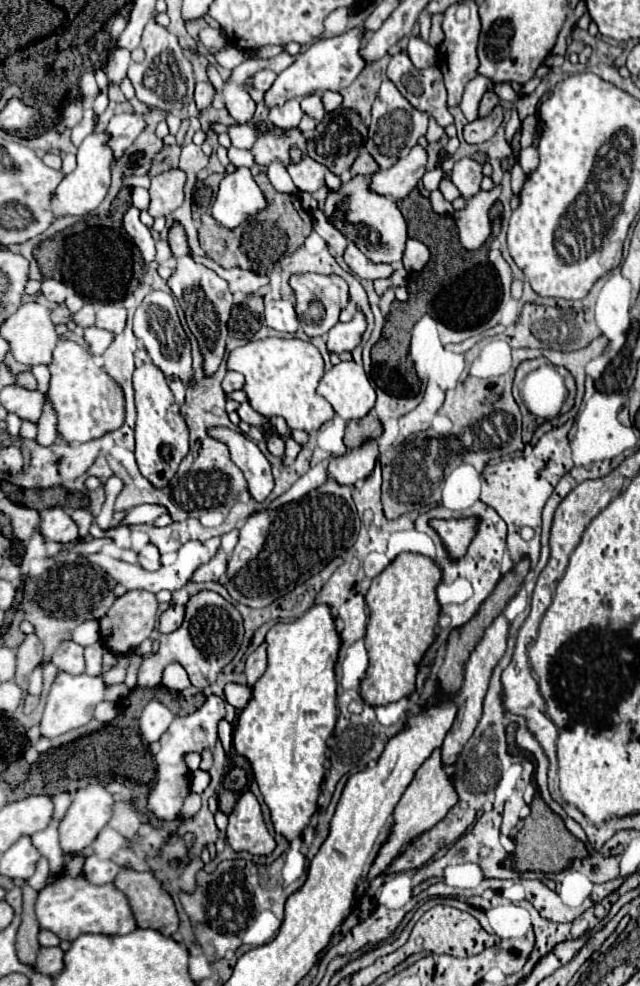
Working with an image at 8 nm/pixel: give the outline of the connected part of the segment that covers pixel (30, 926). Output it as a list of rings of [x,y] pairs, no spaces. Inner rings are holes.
[[[29,884],[23,886],[23,920],[17,932],[17,956],[23,964],[33,966],[35,956],[39,950],[39,922],[35,918],[35,900],[37,900],[37,890],[33,890]]]

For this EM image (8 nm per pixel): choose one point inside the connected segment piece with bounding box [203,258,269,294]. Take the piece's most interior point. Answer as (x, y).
(245, 281)

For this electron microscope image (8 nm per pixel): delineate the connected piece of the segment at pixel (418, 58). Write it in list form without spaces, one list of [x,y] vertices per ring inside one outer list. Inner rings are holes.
[[[419,36],[409,38],[407,52],[409,52],[409,58],[415,68],[427,68],[431,64],[431,60],[437,60],[437,50],[429,42],[421,40]]]

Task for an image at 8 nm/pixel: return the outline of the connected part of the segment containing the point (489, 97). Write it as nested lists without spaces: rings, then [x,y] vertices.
[[[493,90],[485,92],[485,96],[483,96],[481,104],[479,104],[479,116],[481,116],[481,118],[487,116],[487,114],[497,106],[497,104],[499,104],[499,96],[497,96]]]

